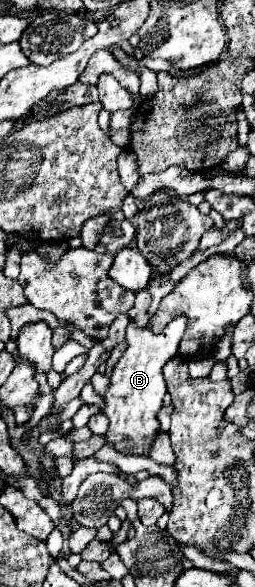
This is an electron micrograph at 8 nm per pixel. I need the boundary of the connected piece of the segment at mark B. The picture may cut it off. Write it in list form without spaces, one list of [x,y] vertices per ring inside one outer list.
[[[174,319],[158,335],[148,331],[148,327],[136,327],[134,323],[128,325],[126,329],[128,349],[124,351],[118,365],[114,367],[110,377],[110,387],[102,395],[104,397],[102,413],[110,421],[110,427],[106,431],[106,443],[110,443],[118,453],[142,455],[142,457],[150,453],[152,443],[160,431],[156,413],[160,411],[162,397],[166,395],[162,367],[176,355],[186,323],[188,323],[186,319]]]

